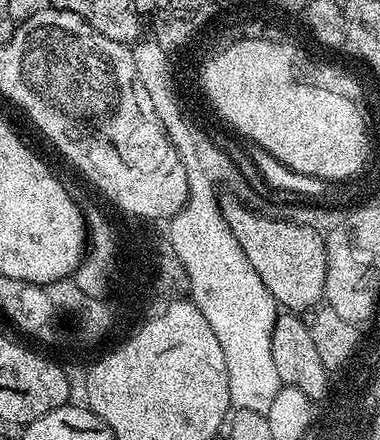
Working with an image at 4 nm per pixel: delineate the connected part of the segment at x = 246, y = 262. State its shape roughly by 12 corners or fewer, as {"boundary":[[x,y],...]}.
{"boundary":[[131,45],[186,166],[166,238],[226,357],[233,409],[281,390],[278,305],[226,226],[227,154],[191,124],[169,53]]}

